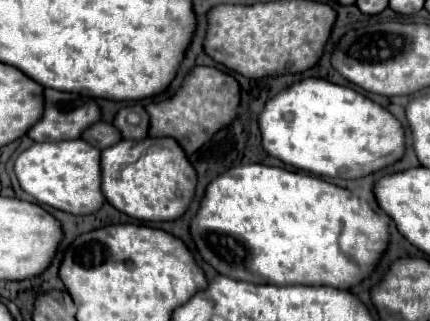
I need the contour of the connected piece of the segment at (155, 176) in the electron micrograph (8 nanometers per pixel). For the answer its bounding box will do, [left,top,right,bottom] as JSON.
[101,138,197,222]

